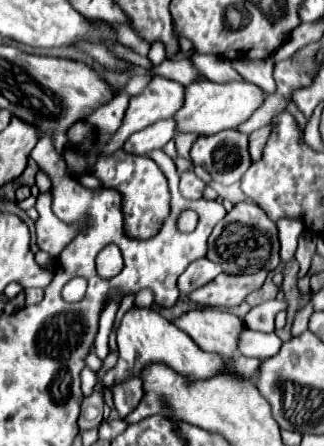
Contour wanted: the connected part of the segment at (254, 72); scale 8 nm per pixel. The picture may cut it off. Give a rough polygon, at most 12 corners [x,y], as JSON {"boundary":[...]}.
{"boundary":[[273,59],[233,61],[247,81],[275,93]]}

